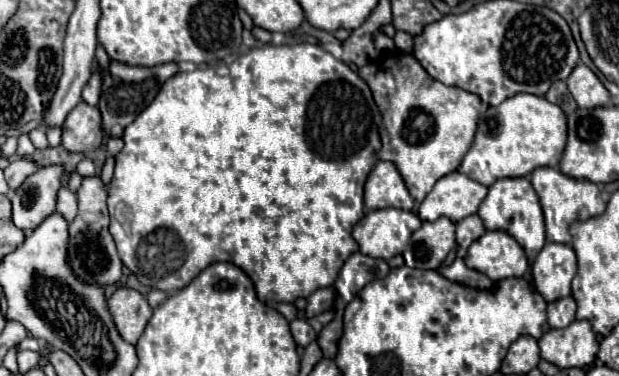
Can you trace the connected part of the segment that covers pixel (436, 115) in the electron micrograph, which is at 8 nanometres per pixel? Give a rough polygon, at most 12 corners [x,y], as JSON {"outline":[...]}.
{"outline":[[409,53],[363,65],[411,197],[457,171],[479,95]]}

